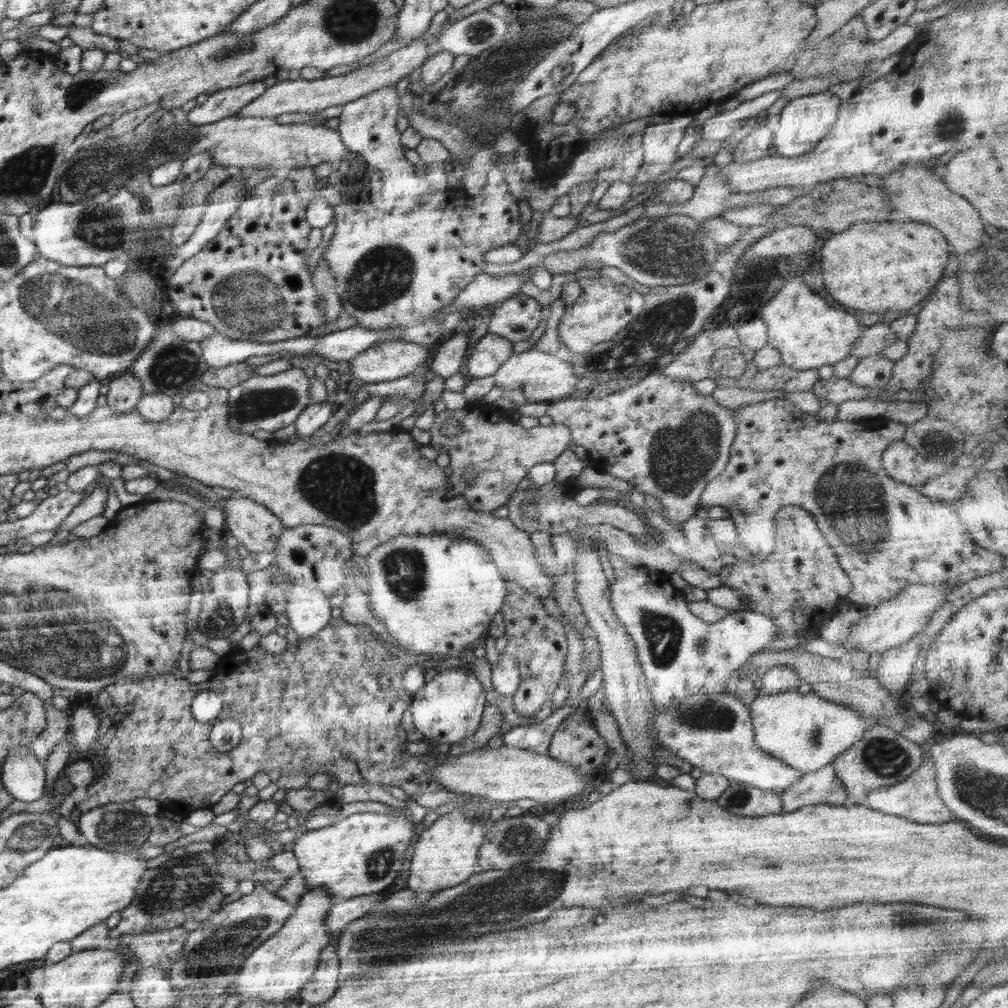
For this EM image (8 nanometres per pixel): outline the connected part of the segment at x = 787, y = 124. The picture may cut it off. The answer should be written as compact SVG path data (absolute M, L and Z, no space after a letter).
M826 91L792 99L779 114L778 129L772 138L773 153L794 158L814 150L814 147L826 137L837 121L841 105L842 100L838 95L832 95Z

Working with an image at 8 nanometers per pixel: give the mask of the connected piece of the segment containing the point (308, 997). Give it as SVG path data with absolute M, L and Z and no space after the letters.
M334 943L326 946L318 956L318 966L312 975L312 978L302 987L298 996L306 1003L312 1005L322 1004L332 998L336 988L340 985L338 982L338 964Z

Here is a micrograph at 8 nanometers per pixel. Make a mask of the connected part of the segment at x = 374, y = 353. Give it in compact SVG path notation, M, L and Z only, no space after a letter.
M404 341L378 343L350 362L350 373L366 383L397 380L415 373L428 358L429 348Z

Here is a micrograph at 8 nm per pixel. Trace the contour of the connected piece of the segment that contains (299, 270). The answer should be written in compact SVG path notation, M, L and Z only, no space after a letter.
M272 174L266 177L261 183L258 183L236 209L236 212L226 221L223 229L208 243L200 252L193 257L185 260L184 263L176 270L169 279L169 288L164 293L168 309L177 311L180 318L197 318L204 322L209 322L216 332L222 334L223 337L229 337L231 340L251 341L258 343L274 343L274 342L290 342L290 339L304 337L306 332L310 332L312 328L318 328L325 322L323 310L318 306L317 292L312 282L312 275L308 271L308 257L304 253L308 235L311 226L307 223L305 217L305 209L301 205L301 198L295 189L295 182L286 177L277 178Z

